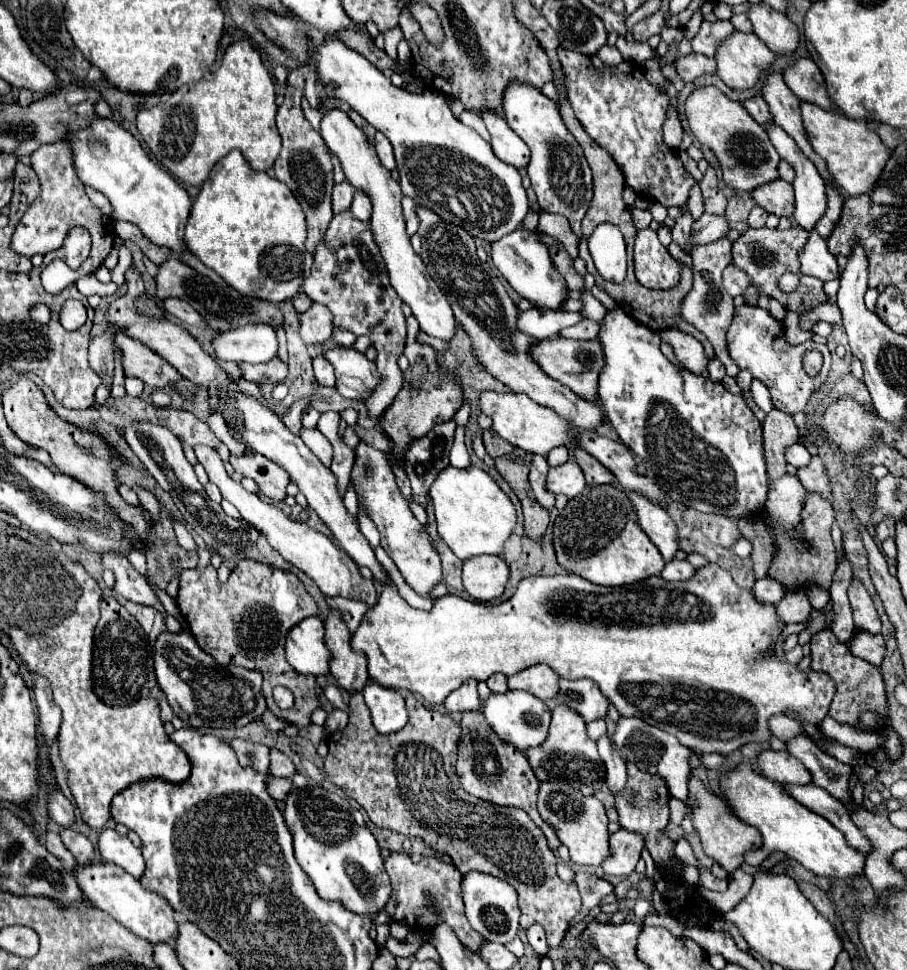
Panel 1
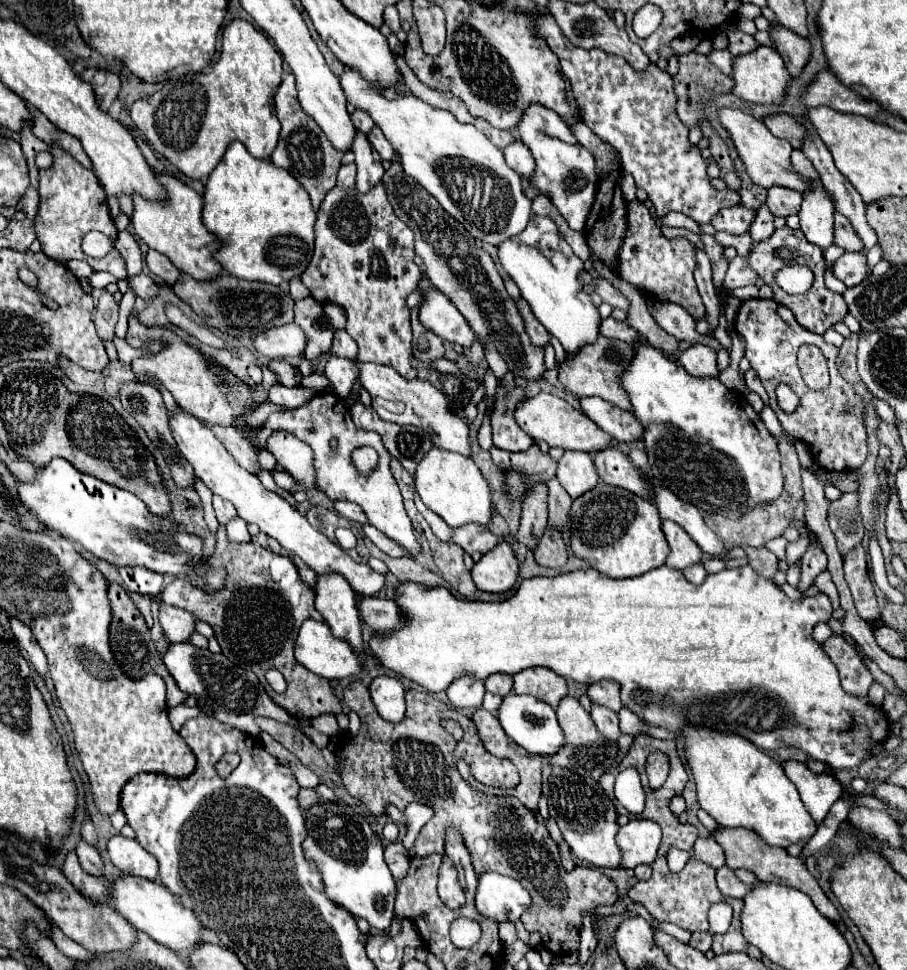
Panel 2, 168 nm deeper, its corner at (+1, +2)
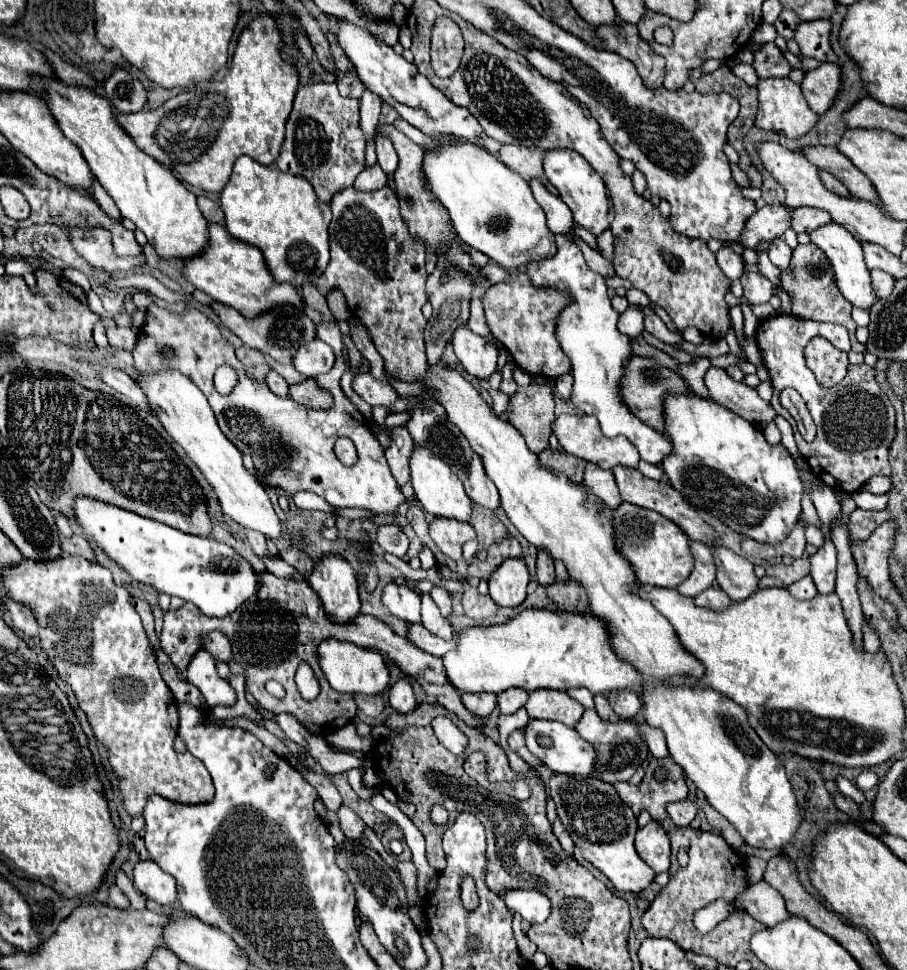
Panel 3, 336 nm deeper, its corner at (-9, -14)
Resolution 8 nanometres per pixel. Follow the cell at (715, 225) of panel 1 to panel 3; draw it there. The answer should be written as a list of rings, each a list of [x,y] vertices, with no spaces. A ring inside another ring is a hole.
[[[764,206],[762,210],[756,210],[756,214],[746,220],[738,244],[754,250],[760,242],[782,236],[784,230],[790,228],[788,212],[790,208],[786,206]]]

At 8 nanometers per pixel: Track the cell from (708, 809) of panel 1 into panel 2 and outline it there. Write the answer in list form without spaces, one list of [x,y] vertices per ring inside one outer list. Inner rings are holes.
[[[720,828],[718,832],[714,832],[716,842],[724,848],[726,852],[726,866],[736,870],[736,868],[746,868],[750,872],[754,872],[754,876],[758,878],[758,882],[774,882],[774,884],[782,884],[782,886],[792,886],[798,888],[800,892],[808,894],[810,900],[814,902],[814,906],[818,908],[818,912],[828,918],[830,922],[838,924],[842,922],[838,910],[834,908],[834,904],[828,900],[828,896],[822,892],[822,888],[818,886],[818,882],[810,876],[810,872],[806,870],[804,862],[800,858],[794,858],[786,852],[786,848],[776,848],[776,846],[768,846],[762,842],[762,838],[758,834],[754,834],[752,830],[746,828]]]

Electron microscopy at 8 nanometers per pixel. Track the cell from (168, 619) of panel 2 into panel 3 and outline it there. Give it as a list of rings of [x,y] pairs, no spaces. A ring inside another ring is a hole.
[[[212,632],[212,634],[202,636],[202,650],[210,652],[216,660],[224,660],[224,662],[232,660],[230,644],[222,632]]]

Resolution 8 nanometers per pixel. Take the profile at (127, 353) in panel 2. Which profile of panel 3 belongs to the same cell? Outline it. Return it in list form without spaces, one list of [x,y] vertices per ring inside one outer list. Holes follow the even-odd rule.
[[[108,328],[108,340],[110,340],[110,346],[114,348],[120,348],[120,350],[134,350],[134,344],[136,344],[136,330],[132,328]]]

